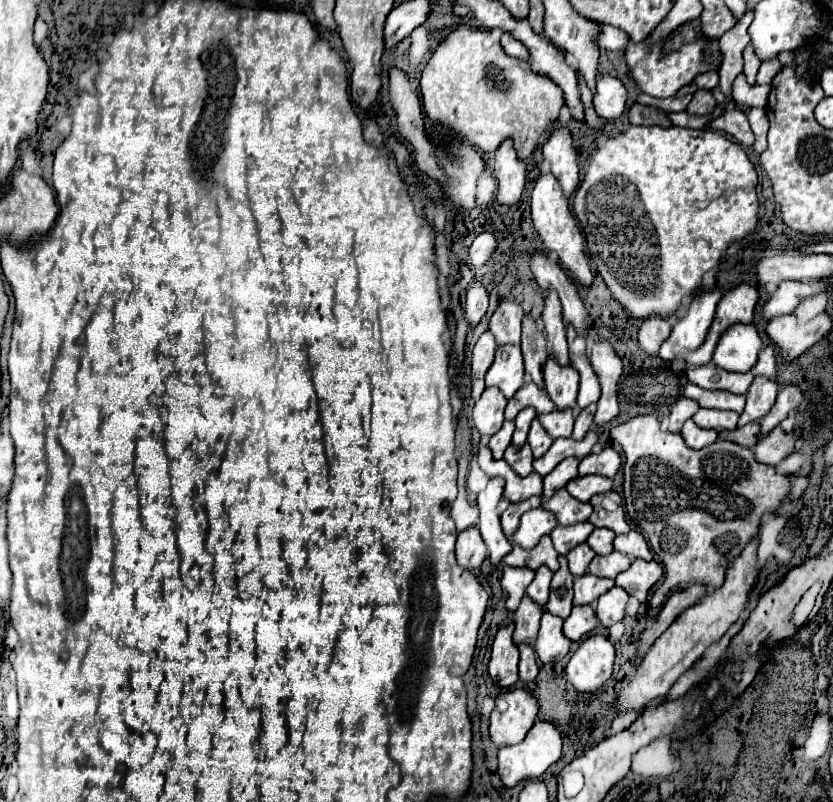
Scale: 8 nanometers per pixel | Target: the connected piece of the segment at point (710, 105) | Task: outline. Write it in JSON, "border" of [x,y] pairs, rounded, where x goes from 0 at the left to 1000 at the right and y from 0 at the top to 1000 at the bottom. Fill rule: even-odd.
{"border":[[[839,111],[839,113],[834,113],[832,126],[825,133],[825,141],[842,146],[842,143],[854,143],[856,136],[858,136],[856,118],[851,113],[846,113],[846,111]]]}

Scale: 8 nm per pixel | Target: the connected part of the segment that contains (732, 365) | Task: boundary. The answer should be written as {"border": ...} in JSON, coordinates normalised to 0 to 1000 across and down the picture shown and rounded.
{"border":[[[885,403],[866,418],[861,435],[856,440],[856,453],[873,463],[894,465],[909,453],[914,433],[916,425],[909,408],[904,403]]]}

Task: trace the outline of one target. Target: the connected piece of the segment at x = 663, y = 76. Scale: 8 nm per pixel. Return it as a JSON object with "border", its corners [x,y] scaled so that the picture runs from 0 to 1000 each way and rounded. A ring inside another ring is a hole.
{"border":[[[846,44],[837,46],[832,54],[822,54],[818,61],[813,61],[808,66],[801,66],[801,69],[794,69],[794,56],[796,56],[796,49],[789,51],[784,59],[779,59],[779,54],[758,54],[755,51],[753,64],[750,64],[755,91],[765,101],[770,113],[777,116],[777,118],[808,121],[820,106],[827,106],[834,99],[834,94],[846,91],[851,86],[861,86],[858,81],[846,81],[844,79]]]}

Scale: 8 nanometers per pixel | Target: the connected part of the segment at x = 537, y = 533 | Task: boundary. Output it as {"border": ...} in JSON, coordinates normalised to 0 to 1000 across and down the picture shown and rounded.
{"border":[[[645,632],[637,635],[633,640],[628,640],[625,645],[625,655],[618,662],[618,677],[625,680],[628,685],[637,685],[647,677],[647,672],[657,665],[661,665],[661,660],[669,657],[669,645],[666,640]]]}

